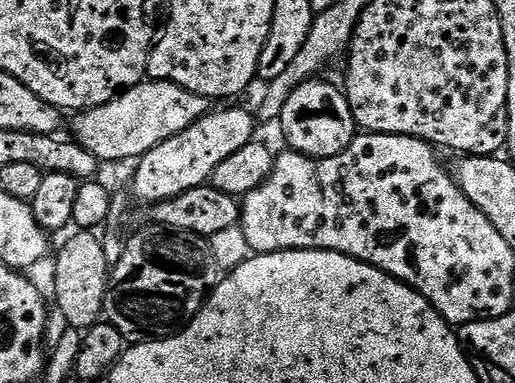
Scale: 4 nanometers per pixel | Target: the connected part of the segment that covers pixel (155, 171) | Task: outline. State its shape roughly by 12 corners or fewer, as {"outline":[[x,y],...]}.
{"outline":[[215,110],[135,163],[147,204],[205,185],[253,141],[252,110]]}

